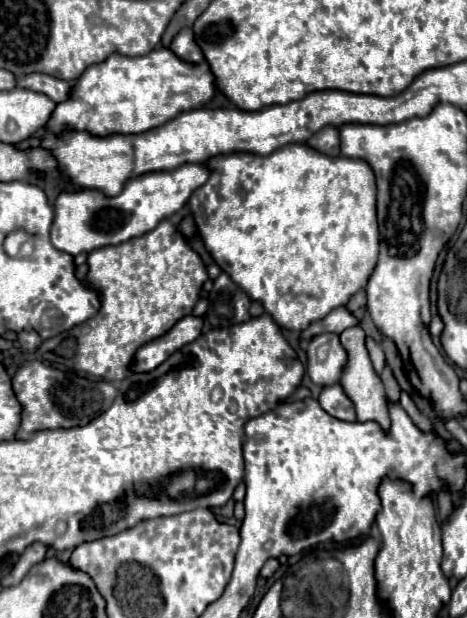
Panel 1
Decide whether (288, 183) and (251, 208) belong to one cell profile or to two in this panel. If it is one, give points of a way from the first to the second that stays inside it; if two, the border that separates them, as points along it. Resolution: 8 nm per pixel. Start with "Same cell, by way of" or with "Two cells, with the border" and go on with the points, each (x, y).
Same cell, by way of (262, 191)

